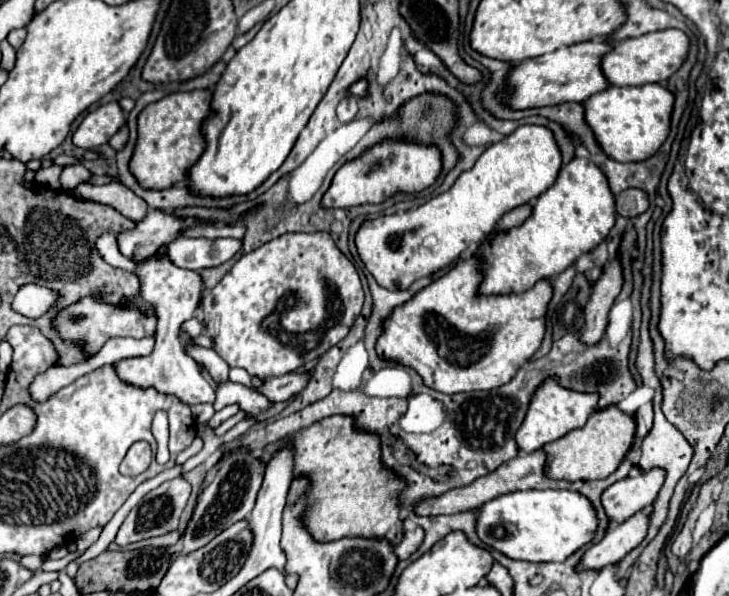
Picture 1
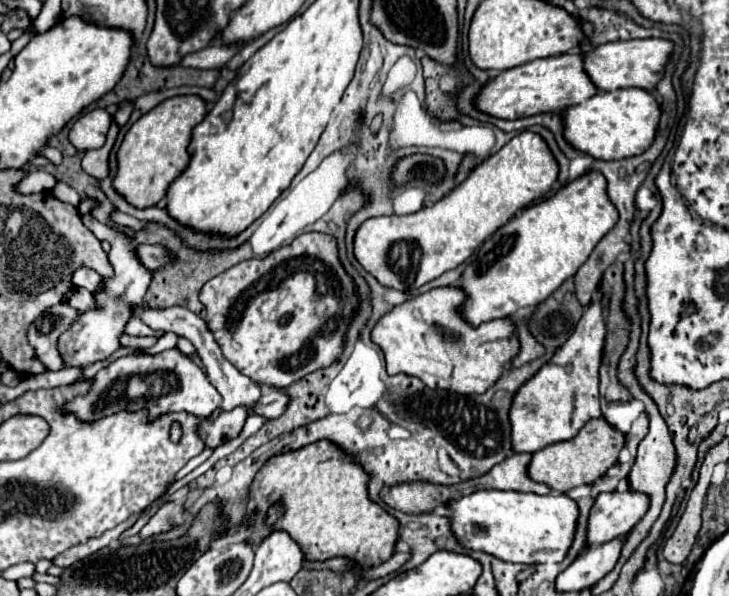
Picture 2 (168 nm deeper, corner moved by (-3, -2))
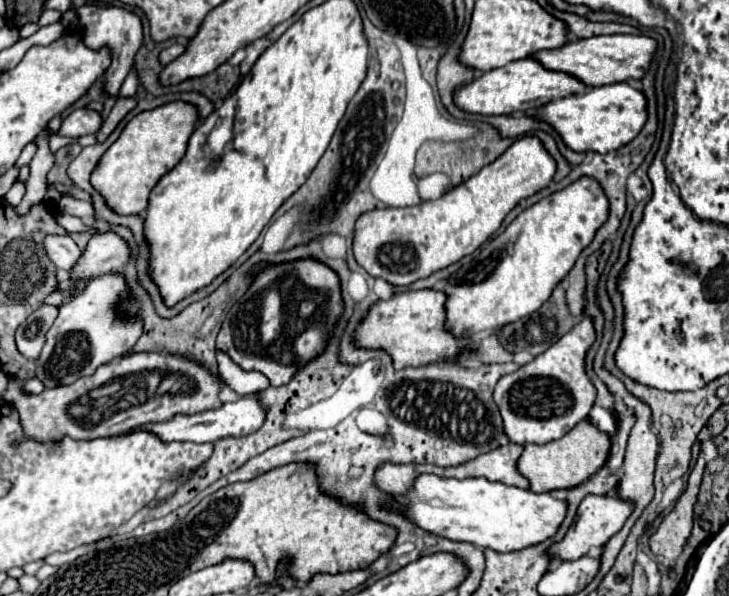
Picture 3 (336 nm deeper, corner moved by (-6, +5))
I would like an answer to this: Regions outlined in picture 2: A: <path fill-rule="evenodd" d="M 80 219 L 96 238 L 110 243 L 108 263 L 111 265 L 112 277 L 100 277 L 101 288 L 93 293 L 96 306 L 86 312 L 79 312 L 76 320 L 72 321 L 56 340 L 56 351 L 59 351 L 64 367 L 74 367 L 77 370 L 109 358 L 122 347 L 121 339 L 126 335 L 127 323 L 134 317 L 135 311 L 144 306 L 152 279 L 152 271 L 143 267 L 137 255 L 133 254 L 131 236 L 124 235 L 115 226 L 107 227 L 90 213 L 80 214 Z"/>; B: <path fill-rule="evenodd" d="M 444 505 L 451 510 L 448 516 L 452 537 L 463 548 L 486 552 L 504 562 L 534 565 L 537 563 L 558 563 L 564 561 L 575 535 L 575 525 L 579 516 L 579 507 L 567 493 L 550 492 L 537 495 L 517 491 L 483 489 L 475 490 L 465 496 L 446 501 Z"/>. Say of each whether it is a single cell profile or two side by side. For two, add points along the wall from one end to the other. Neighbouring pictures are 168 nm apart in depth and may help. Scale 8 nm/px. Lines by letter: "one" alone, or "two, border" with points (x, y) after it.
A: one
B: one

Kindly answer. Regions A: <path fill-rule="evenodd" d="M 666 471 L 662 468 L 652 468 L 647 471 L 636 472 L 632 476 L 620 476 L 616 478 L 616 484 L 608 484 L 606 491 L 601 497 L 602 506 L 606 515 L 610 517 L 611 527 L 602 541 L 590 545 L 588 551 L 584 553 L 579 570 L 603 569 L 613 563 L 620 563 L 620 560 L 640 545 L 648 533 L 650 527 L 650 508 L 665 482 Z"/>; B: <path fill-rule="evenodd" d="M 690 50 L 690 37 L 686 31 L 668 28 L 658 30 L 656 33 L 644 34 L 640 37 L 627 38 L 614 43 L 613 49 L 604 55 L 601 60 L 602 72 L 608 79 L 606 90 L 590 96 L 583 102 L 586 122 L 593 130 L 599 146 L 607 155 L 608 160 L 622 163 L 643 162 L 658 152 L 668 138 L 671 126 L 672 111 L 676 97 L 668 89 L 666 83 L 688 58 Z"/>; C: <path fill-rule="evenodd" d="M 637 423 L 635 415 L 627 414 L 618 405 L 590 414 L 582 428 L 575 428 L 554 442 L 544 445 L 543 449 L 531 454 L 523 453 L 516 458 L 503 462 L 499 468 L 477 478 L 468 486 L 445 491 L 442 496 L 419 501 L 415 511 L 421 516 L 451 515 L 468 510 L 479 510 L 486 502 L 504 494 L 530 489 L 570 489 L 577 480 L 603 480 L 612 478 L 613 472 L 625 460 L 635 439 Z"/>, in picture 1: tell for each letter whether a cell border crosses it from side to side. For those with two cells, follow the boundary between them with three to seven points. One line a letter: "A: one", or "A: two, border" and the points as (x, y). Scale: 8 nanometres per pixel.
A: two, border (647, 509), (639, 509), (629, 517), (611, 525)
B: two, border (665, 84), (648, 82), (639, 85), (609, 85)
C: two, border (543, 448), (546, 454), (545, 472), (552, 478), (566, 479), (571, 483)

